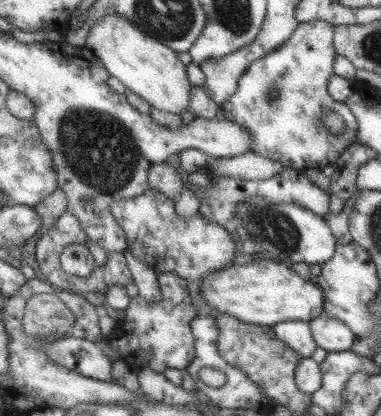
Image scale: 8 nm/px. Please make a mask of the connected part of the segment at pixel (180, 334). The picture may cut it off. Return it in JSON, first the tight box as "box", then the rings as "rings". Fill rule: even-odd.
{"box":[101,273,197,373],"rings":[[[158,273],[157,279],[163,294],[162,301],[152,304],[138,295],[125,310],[126,318],[116,321],[112,333],[101,339],[101,343],[118,350],[118,360],[124,361],[134,373],[144,367],[150,367],[154,372],[168,368],[185,369],[195,359],[195,337],[190,323],[197,314],[189,299],[185,280],[174,273]]]}

